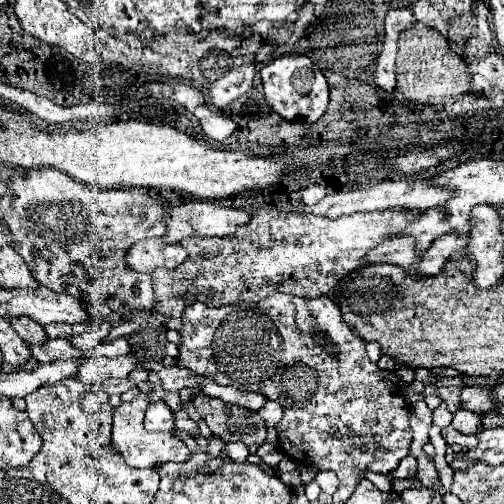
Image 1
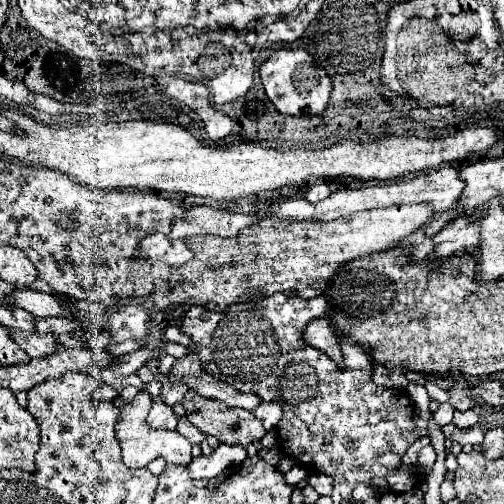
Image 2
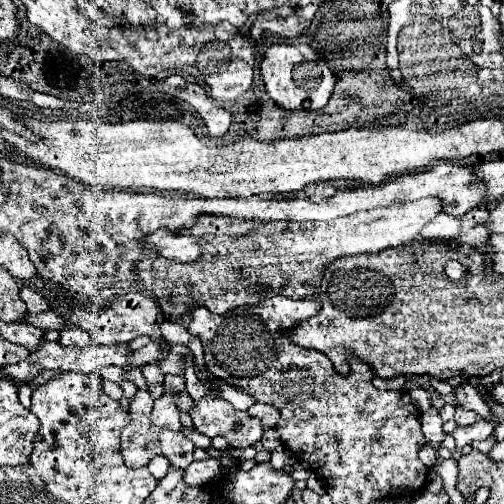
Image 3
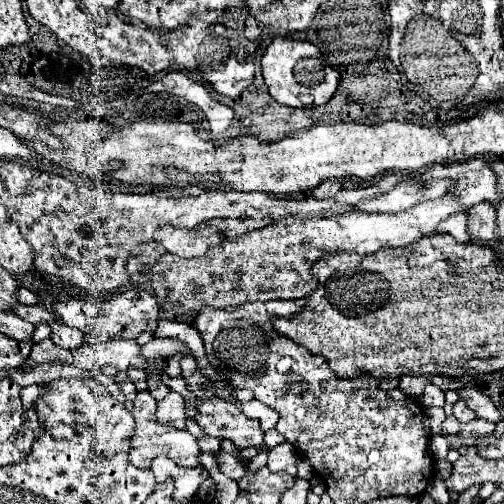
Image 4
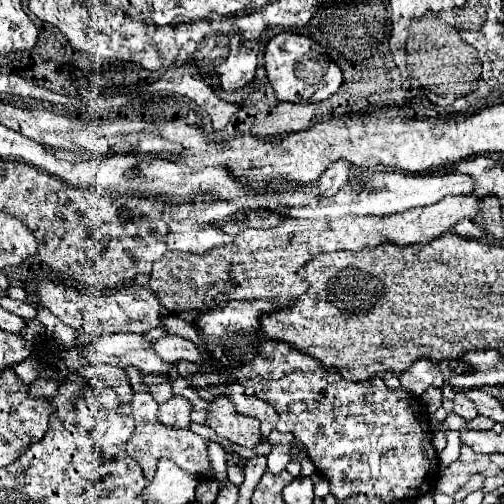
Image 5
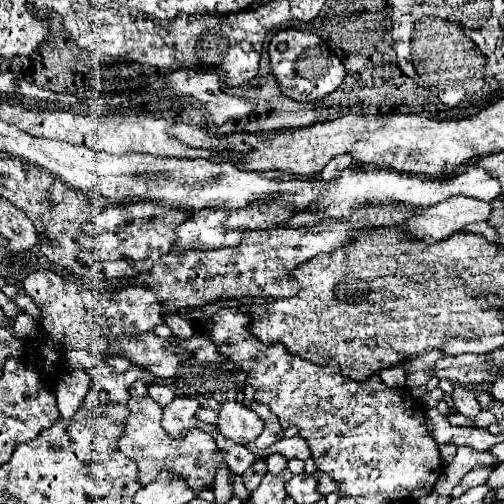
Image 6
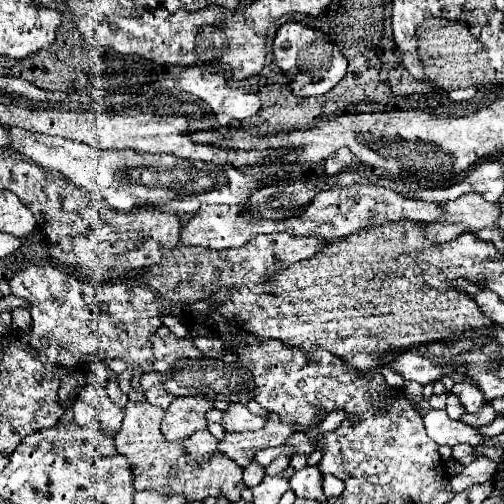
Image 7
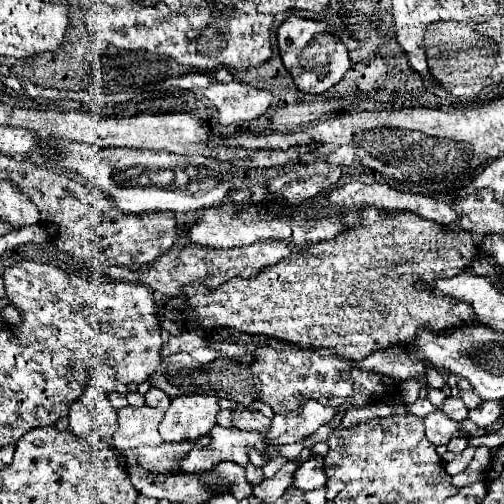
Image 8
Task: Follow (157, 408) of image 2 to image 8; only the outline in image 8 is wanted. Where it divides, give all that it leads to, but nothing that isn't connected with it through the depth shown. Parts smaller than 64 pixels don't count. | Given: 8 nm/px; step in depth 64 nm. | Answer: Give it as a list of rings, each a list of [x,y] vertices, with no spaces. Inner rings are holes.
[[[208,394],[176,396],[160,422],[160,436],[168,442],[198,440],[216,426],[218,398]]]

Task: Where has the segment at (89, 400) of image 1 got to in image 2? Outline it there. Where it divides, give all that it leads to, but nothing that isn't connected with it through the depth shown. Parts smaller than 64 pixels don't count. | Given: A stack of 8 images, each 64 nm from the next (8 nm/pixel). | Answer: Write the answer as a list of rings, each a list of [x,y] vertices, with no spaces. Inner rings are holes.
[[[104,384],[102,388],[98,388],[98,390],[92,394],[92,400],[94,400],[94,402],[98,402],[98,400],[114,400],[116,396],[118,396],[118,392],[116,392],[112,386]]]

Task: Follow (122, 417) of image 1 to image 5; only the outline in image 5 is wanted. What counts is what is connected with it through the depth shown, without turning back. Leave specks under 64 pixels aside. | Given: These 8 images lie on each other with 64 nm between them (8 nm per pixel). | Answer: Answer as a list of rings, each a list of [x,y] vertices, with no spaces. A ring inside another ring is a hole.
[[[134,394],[132,396],[132,418],[136,422],[136,428],[126,444],[126,452],[140,464],[144,478],[152,480],[156,474],[156,464],[162,458],[170,458],[174,464],[178,464],[182,470],[190,472],[196,480],[208,480],[212,478],[212,468],[210,468],[210,458],[208,458],[208,442],[206,438],[194,434],[192,430],[180,430],[180,428],[166,428],[158,422],[158,408],[160,404],[148,394]]]

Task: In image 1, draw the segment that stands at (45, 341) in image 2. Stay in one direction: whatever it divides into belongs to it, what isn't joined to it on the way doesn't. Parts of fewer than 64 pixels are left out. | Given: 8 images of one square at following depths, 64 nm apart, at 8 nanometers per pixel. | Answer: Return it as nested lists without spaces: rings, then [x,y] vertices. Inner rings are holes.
[[[48,338],[44,344],[28,344],[30,356],[38,362],[54,362],[58,358],[82,358],[82,356],[96,356],[96,350],[78,350],[74,348],[68,338]]]

